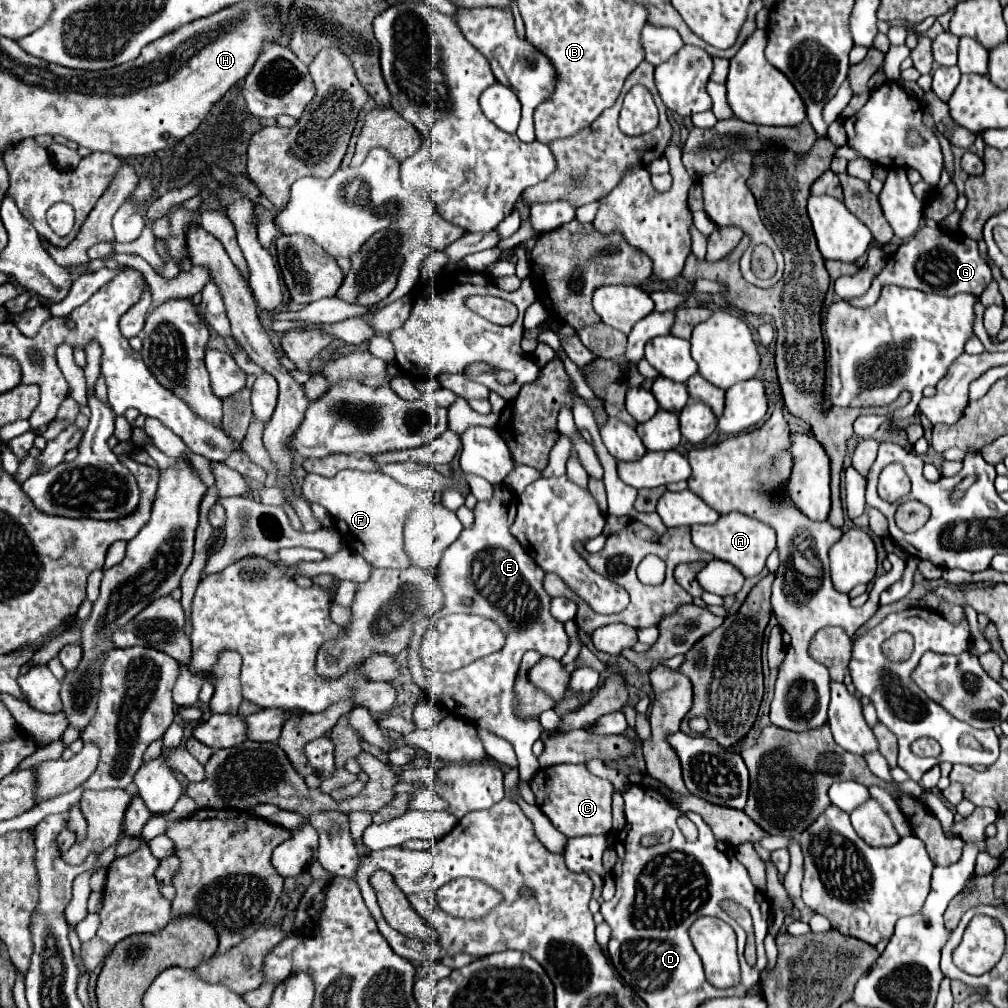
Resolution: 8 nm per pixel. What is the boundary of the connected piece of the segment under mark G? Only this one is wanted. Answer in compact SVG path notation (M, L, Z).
M922 227L910 241L900 245L896 253L888 255L886 265L872 279L868 293L856 299L854 305L870 307L880 297L880 289L884 285L898 285L898 287L910 287L926 293L944 293L944 295L956 295L956 293L980 295L990 281L992 281L990 267L980 257L976 241L968 239L966 235L954 235L942 229Z

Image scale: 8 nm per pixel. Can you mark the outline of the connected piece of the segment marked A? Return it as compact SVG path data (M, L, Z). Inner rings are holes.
M728 513L728 515L722 515L712 525L692 525L692 543L700 551L708 551L716 559L736 565L744 577L756 577L764 569L766 557L776 547L776 533L770 525L758 519L752 519L742 513Z

